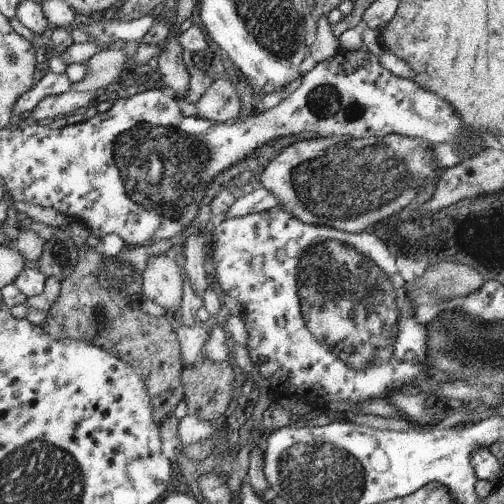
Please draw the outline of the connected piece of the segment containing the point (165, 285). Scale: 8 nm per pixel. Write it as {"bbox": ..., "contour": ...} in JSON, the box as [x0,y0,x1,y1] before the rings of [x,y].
{"bbox":[143,253,184,311],"contour":[[[170,253],[156,255],[143,270],[143,296],[156,302],[166,311],[180,310],[184,272]]]}

